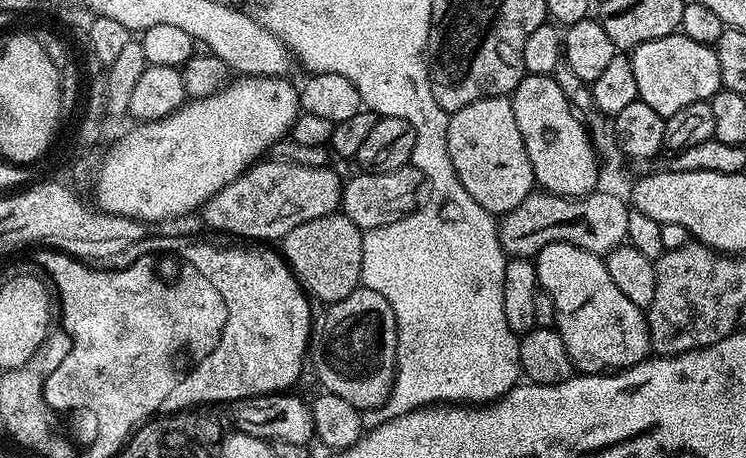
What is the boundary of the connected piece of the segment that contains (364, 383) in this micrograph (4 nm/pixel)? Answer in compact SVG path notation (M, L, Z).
M366 287L355 288L350 294L346 294L346 298L342 298L337 304L327 305L324 321L319 321L318 331L314 336L314 343L310 348L310 364L316 367L316 376L320 379L321 389L330 394L338 394L338 398L346 398L346 402L350 402L350 406L361 410L379 410L383 408L384 403L388 401L388 396L392 392L392 383L396 377L396 319L394 318L394 310L390 306L390 302L386 298L382 298L382 294L378 294L374 290Z

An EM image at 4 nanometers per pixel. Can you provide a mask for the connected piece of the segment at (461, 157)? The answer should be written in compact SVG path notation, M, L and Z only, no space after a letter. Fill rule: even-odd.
M487 96L451 113L446 142L450 146L450 162L454 162L458 182L466 186L466 194L487 212L503 214L514 210L533 192L536 175L508 96Z

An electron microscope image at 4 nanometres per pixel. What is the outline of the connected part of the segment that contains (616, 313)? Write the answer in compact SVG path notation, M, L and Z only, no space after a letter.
M554 242L534 257L540 288L552 299L552 312L556 315L554 327L566 342L566 354L570 354L573 369L580 374L604 374L609 370L632 368L649 359L652 339L648 333L648 318L645 309L634 306L622 290L610 278L607 263L590 250L582 250L566 242Z

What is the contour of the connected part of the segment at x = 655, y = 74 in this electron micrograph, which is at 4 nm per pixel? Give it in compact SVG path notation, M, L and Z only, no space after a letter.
M673 34L666 38L654 38L654 42L642 42L631 49L630 59L634 66L634 79L638 82L638 98L650 106L650 110L658 110L662 117L673 116L682 110L682 106L690 106L690 102L711 101L715 92L721 91L720 71L718 70L718 54L711 44L694 42L694 38L686 38L682 34Z

